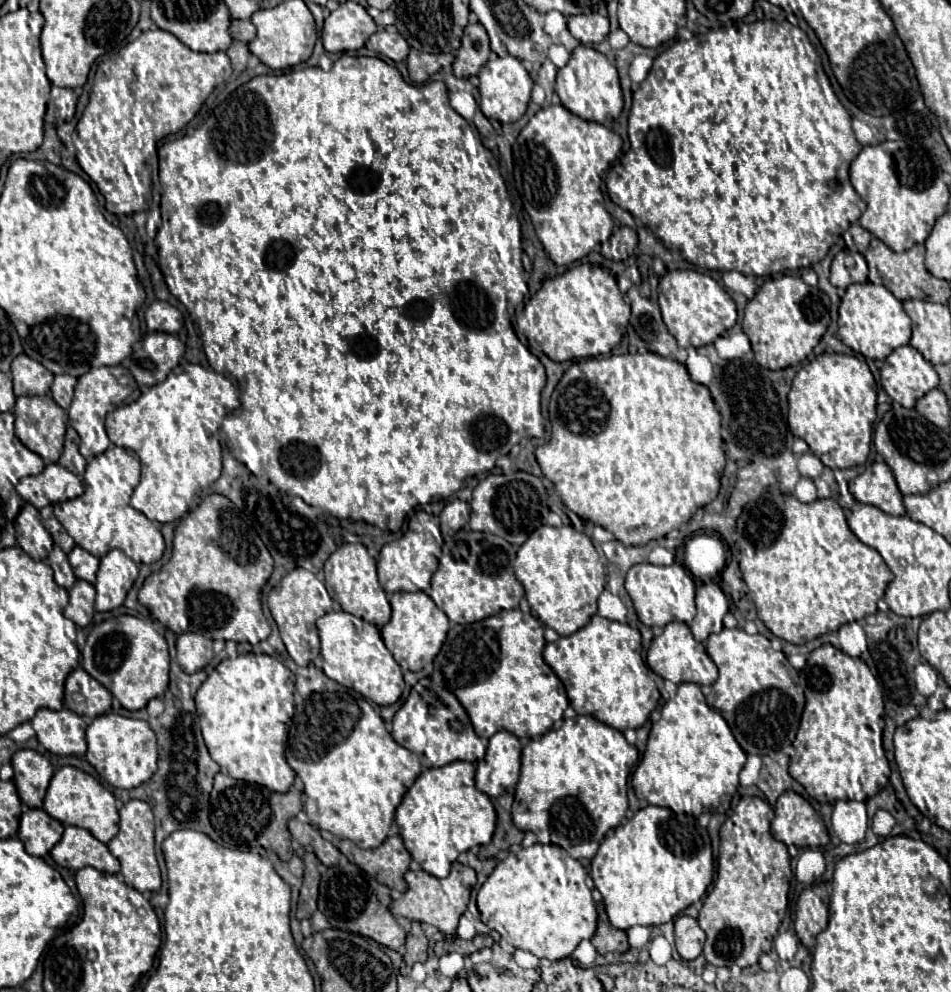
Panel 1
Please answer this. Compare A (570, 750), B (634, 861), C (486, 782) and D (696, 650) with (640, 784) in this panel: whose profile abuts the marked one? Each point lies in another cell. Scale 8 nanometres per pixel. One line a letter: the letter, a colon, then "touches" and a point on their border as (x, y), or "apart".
A: touches (633, 771)
B: touches (671, 809)
C: apart
D: touches (691, 682)

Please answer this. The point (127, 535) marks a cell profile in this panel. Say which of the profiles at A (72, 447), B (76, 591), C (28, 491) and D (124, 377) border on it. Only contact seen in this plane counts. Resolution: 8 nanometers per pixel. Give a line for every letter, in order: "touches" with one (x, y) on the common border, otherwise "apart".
A: touches (85, 467)
B: apart
C: touches (75, 496)
D: touches (100, 453)

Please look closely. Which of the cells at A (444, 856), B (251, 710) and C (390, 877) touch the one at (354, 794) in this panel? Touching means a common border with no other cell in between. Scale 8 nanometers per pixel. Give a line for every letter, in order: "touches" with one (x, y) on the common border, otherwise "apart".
A: touches (404, 794)
B: touches (285, 743)
C: touches (359, 846)

